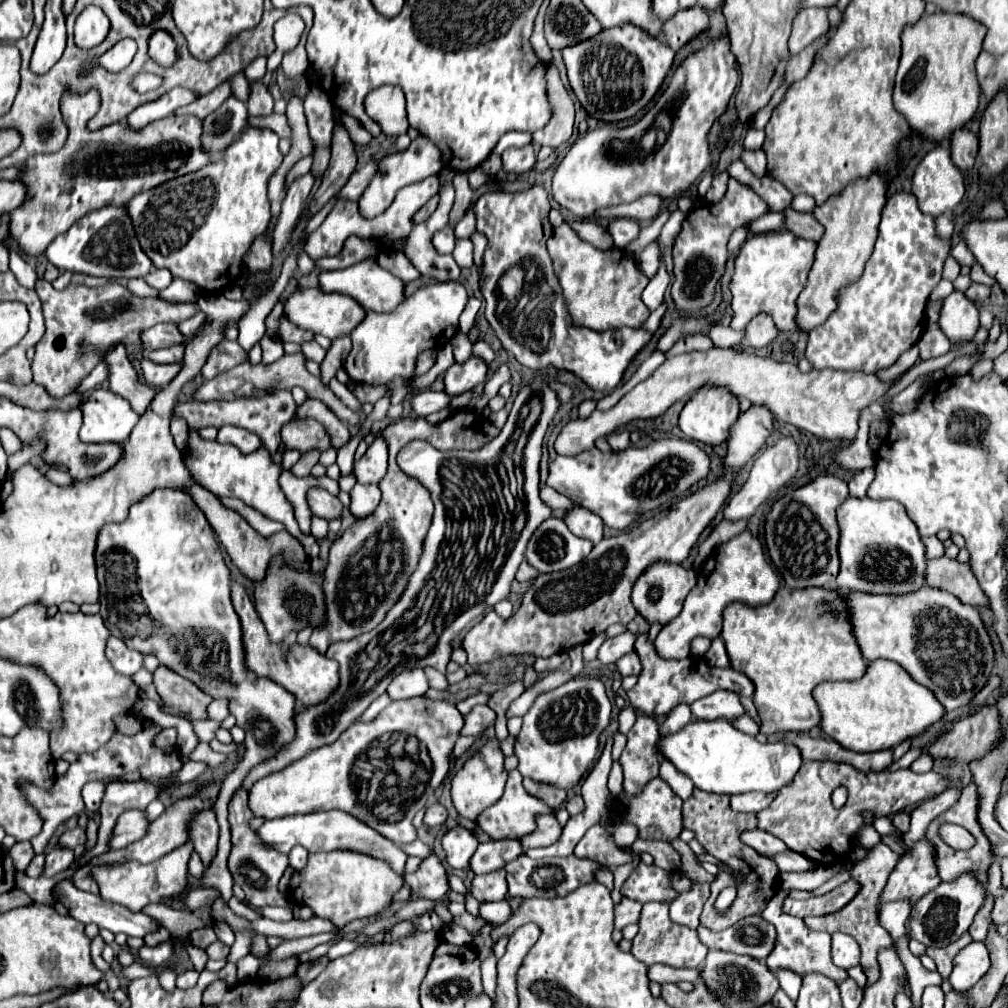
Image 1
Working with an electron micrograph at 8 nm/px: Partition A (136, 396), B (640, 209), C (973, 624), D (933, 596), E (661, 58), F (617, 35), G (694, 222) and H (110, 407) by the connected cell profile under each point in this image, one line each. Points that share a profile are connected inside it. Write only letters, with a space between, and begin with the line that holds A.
A
B
C D
E F
G
H

